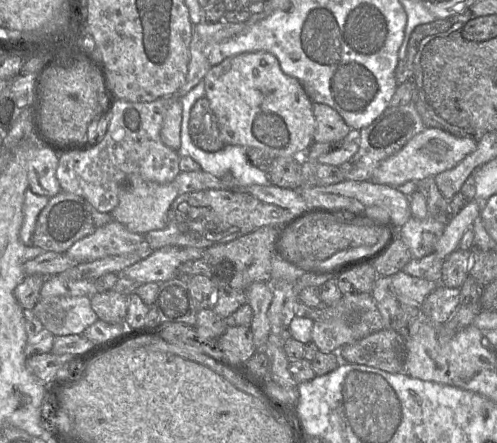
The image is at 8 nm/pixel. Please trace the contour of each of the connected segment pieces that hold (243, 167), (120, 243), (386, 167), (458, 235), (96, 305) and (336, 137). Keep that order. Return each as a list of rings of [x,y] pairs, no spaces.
[[[200,81],[192,90],[190,90],[184,97],[181,98],[182,103],[182,123],[181,123],[181,145],[177,151],[179,156],[187,156],[195,160],[201,167],[201,170],[210,173],[218,178],[224,174],[231,174],[238,182],[238,188],[246,189],[251,185],[267,185],[270,183],[268,175],[265,171],[262,171],[253,166],[247,158],[247,149],[239,145],[225,145],[221,150],[217,152],[206,152],[197,147],[189,134],[189,121],[190,111],[195,102],[205,97],[205,83]]]
[[[113,220],[75,242],[65,253],[76,264],[82,264],[133,252],[144,240],[143,235],[129,231],[124,225]]]
[[[425,128],[412,137],[397,153],[384,160],[374,171],[371,181],[399,187],[407,182],[419,182],[455,167],[477,148],[478,140],[455,136],[442,128]]]
[[[474,199],[455,216],[446,222],[442,236],[436,244],[435,253],[443,260],[453,251],[459,249],[460,240],[474,220],[480,217],[481,202]]]
[[[114,289],[95,292],[91,297],[91,307],[99,320],[107,323],[124,323],[128,310],[128,296]]]
[[[313,102],[313,114],[316,121],[315,142],[339,144],[348,135],[352,136],[352,129],[330,106]]]

